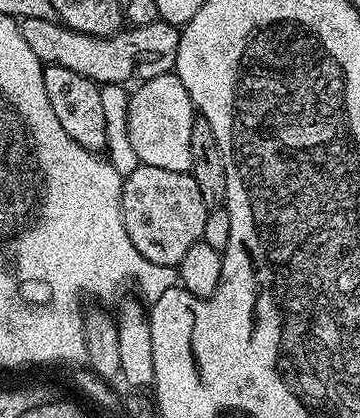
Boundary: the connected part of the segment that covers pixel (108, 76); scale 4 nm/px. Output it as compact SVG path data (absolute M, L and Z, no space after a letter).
M25 17L18 20L21 37L25 37L29 49L37 53L40 61L46 65L56 63L65 65L65 69L73 69L73 73L81 73L97 84L122 83L130 84L130 79L142 81L158 75L174 72L177 61L177 45L180 28L162 21L153 25L140 27L128 26L119 30L116 35L86 35L71 27L63 26L55 19L41 17Z

